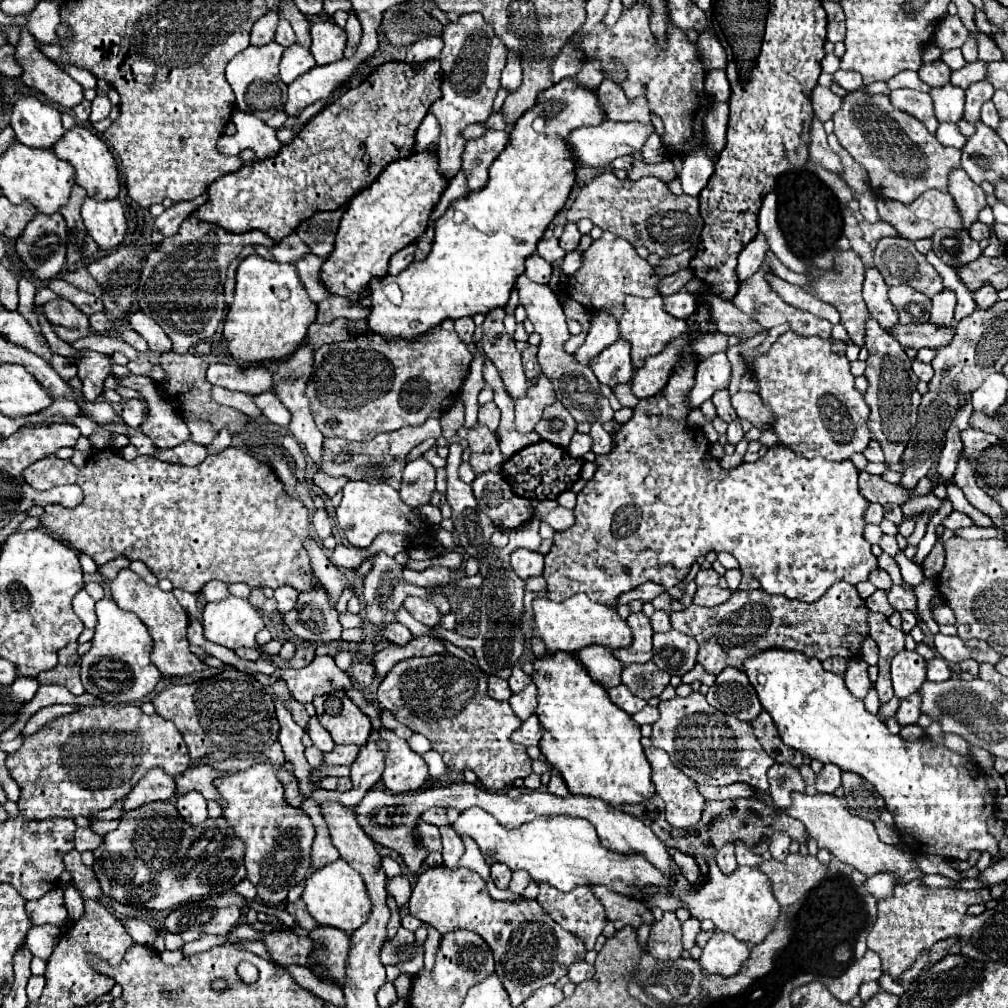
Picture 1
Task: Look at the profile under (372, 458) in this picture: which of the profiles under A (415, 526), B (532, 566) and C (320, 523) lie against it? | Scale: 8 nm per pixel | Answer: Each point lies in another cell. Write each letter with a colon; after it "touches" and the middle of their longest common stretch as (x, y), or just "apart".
A: touches (375, 482)
B: apart
C: apart

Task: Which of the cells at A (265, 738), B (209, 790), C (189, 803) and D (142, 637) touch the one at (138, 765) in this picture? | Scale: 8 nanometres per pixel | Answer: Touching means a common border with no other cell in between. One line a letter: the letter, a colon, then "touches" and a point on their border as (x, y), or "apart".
A: touches (179, 732)
B: touches (183, 771)
C: apart
D: touches (121, 704)

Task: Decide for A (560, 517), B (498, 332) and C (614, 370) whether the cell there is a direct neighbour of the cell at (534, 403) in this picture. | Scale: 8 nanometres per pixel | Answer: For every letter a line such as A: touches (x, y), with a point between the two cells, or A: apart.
A: apart
B: touches (525, 395)
C: apart

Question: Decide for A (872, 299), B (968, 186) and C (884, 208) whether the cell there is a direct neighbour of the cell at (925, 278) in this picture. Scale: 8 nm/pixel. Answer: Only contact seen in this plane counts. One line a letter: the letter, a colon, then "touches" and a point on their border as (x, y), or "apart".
A: touches (882, 276)
B: apart
C: touches (905, 237)

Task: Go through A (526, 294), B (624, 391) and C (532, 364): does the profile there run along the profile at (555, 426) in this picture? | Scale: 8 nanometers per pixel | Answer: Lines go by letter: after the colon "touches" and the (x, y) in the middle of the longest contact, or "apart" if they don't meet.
A: touches (567, 410)
B: apart
C: apart

